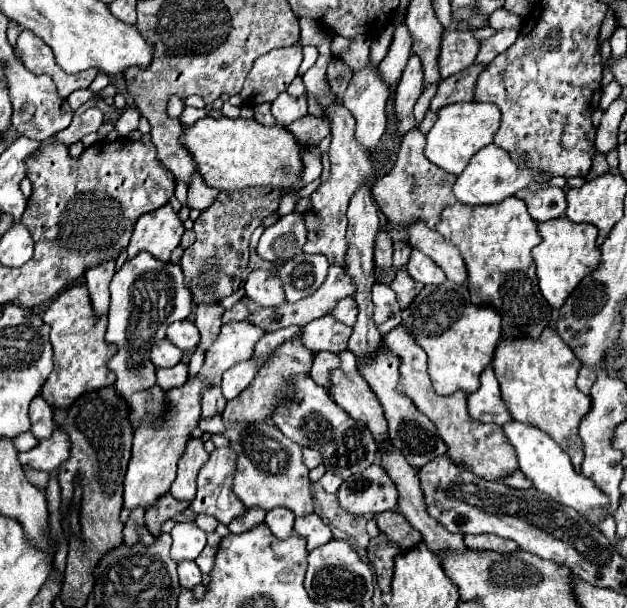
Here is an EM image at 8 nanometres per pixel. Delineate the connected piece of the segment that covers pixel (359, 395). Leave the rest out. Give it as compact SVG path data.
M346 349L340 353L340 367L332 371L330 375L332 387L328 389L330 397L348 413L352 419L362 419L366 427L372 431L376 443L382 443L388 435L384 411L374 395L374 391L368 387L366 379L362 379L356 357Z

